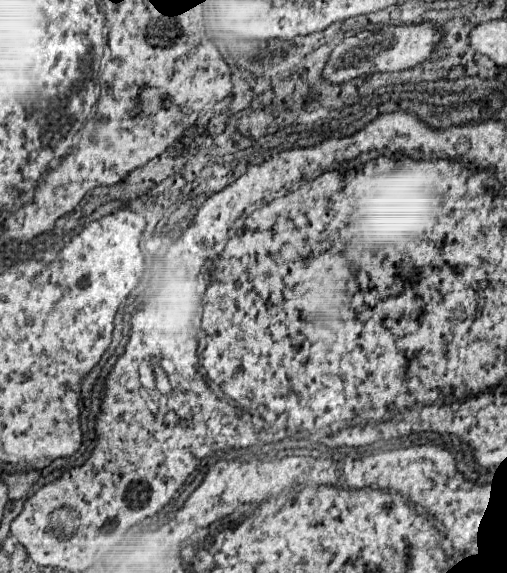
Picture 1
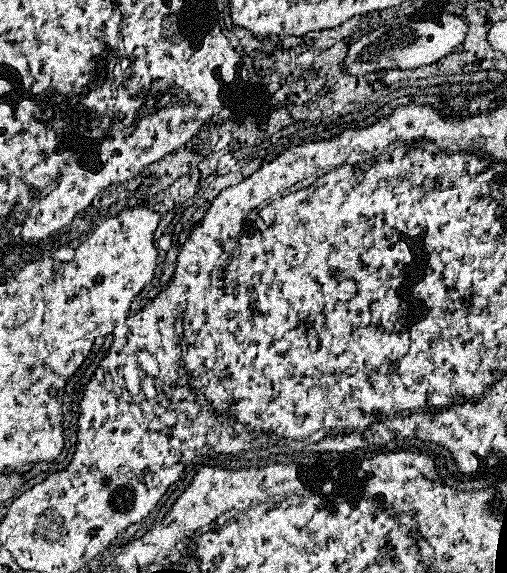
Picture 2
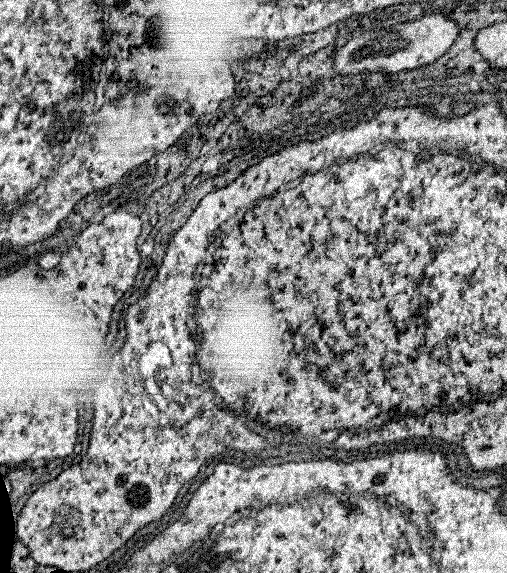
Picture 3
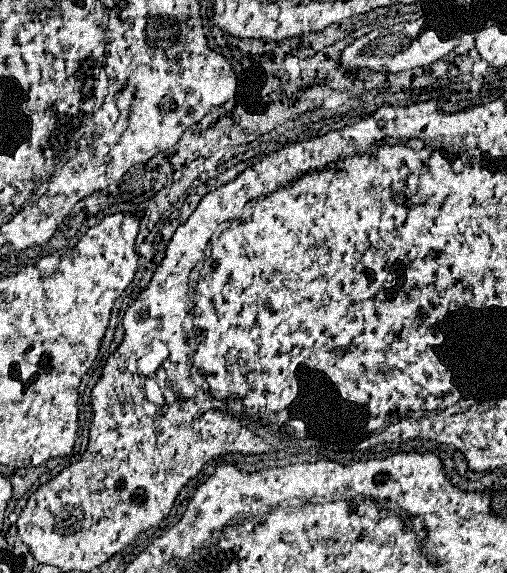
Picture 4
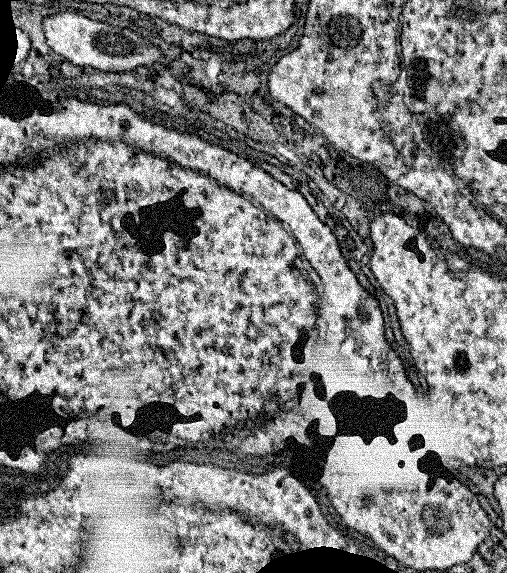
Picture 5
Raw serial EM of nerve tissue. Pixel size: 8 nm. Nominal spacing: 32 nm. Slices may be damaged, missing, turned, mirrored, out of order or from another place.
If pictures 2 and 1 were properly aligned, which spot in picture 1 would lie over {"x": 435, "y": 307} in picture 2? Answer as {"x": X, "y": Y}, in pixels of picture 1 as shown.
{"x": 451, "y": 303}

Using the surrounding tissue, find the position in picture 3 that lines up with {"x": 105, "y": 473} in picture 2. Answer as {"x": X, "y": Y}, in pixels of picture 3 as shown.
{"x": 121, "y": 469}

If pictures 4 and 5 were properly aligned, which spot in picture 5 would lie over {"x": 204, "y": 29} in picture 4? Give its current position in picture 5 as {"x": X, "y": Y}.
{"x": 302, "y": 29}

